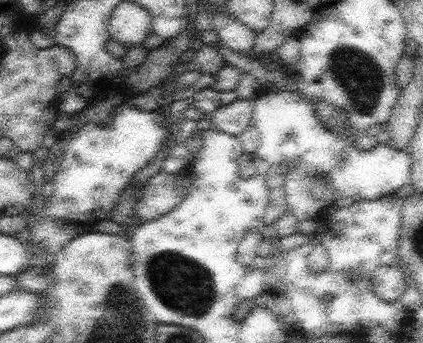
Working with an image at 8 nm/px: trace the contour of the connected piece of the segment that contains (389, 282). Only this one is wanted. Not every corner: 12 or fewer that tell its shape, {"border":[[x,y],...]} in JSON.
{"border":[[398,266],[376,268],[371,283],[378,298],[400,300],[407,289]]}

